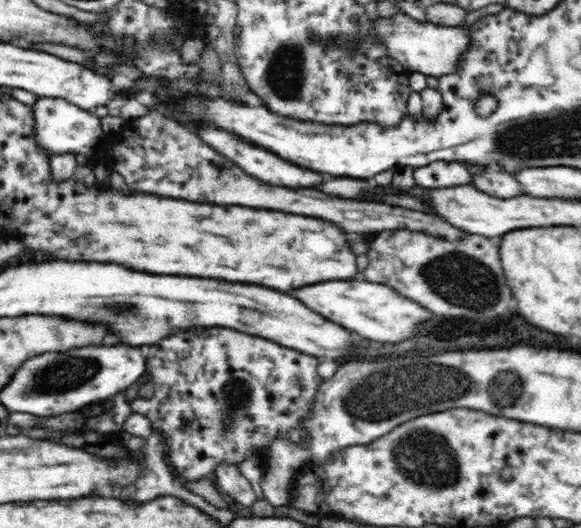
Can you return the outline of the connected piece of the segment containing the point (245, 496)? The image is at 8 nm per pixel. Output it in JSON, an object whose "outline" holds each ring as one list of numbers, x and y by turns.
{"outline":[[221,463,214,471,215,487,232,501,240,502,245,507,251,507,257,500,249,480,239,471,233,463]]}

